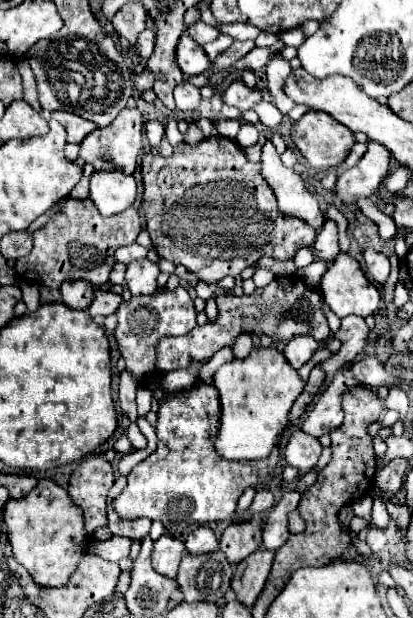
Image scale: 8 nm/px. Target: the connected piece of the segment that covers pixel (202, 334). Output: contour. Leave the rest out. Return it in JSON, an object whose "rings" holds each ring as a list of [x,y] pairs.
{"rings":[[[300,276],[274,278],[266,288],[256,288],[256,292],[250,296],[246,294],[216,296],[216,304],[218,304],[218,316],[214,322],[196,326],[186,336],[176,336],[176,338],[170,336],[158,342],[158,370],[160,372],[198,366],[210,360],[218,350],[226,346],[232,348],[240,334],[250,334],[258,338],[270,336],[272,342],[284,342],[284,344],[300,334],[308,334],[314,340],[324,340],[330,336],[328,320],[320,308],[322,306],[320,294],[312,290],[310,286],[306,286],[304,280],[300,280]]]}

